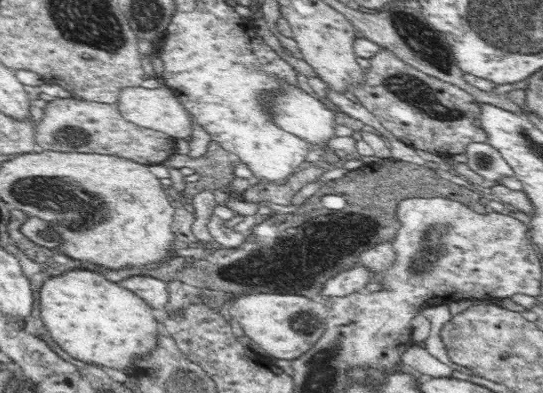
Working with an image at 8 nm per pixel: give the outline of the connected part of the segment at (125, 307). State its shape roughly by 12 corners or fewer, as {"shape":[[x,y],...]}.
{"shape":[[98,272],[53,273],[40,318],[70,356],[125,370],[160,314]]}

